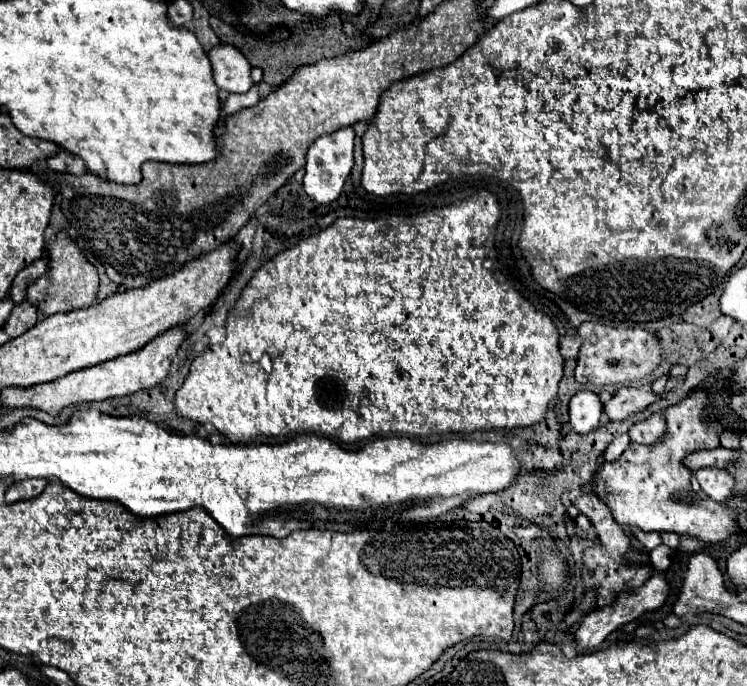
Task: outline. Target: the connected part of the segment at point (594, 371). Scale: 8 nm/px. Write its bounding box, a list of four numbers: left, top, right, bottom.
[574,322,660,386]

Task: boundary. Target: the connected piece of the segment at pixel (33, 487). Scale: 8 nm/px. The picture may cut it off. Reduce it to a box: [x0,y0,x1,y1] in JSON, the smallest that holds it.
[6,480,46,504]

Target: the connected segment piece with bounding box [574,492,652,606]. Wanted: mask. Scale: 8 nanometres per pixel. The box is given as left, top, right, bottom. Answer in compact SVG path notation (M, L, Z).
M592 492L580 494L574 500L574 506L592 520L594 530L596 530L598 538L602 540L600 546L594 546L594 548L590 548L590 552L584 552L584 566L586 566L584 568L584 584L586 584L586 590L596 590L598 606L612 604L612 600L618 592L642 586L650 578L652 568L650 566L646 566L646 568L626 568L624 566L622 556L630 550L630 540L628 540L628 536L624 536L622 528L614 522L608 506L604 502L600 502L600 498L596 498L596 494L592 494Z

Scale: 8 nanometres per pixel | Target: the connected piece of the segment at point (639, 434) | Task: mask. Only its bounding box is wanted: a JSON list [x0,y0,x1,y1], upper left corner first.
[628,412,664,444]

